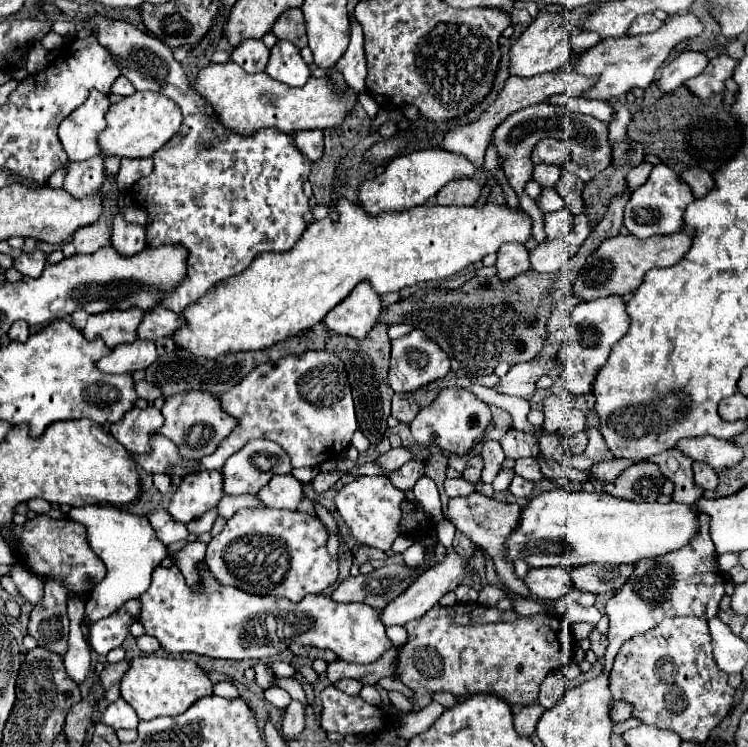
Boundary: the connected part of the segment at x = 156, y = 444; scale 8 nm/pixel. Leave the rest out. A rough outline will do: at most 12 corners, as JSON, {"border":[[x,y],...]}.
{"border":[[150,435],[152,453],[132,455],[150,475],[166,473],[182,461],[174,443]]}

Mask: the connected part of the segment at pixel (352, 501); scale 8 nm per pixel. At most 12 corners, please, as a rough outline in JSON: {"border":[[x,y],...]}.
{"border":[[356,477],[334,495],[356,541],[388,551],[404,493]]}

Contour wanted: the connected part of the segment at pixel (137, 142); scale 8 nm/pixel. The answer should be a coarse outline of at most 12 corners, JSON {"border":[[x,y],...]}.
{"border":[[136,91],[106,113],[102,157],[152,157],[182,125],[174,101]]}

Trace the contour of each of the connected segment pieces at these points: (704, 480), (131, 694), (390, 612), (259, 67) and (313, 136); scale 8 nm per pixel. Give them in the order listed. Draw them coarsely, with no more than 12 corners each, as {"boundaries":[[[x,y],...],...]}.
{"boundaries":[[[696,461],[694,483],[716,489],[718,475],[710,465]],[[132,659],[120,697],[142,721],[176,717],[212,681],[196,663]],[[435,528],[446,547],[442,563],[420,575],[382,611],[384,625],[406,625],[454,591],[470,557],[452,548],[456,528]],[[246,39],[232,59],[248,73],[266,69],[270,49]],[[296,131],[296,147],[318,161],[324,153],[322,131]]]}

